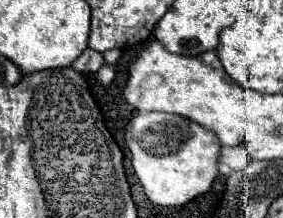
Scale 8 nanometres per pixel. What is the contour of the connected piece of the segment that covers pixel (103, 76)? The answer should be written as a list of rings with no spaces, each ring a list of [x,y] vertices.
[[[102,65],[100,71],[96,73],[96,79],[98,79],[98,83],[102,83],[102,85],[110,85],[114,77],[116,77],[116,67],[114,67],[114,65]]]

